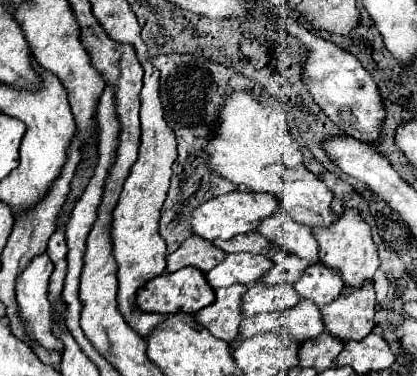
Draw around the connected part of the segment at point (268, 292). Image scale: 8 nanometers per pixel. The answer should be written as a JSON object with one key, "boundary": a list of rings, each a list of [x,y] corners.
{"boundary":[[[251,285],[249,291],[241,299],[241,311],[245,317],[257,315],[257,313],[273,313],[273,311],[285,311],[291,309],[299,297],[295,297],[293,285],[277,285],[277,287],[265,287],[265,285]]]}

